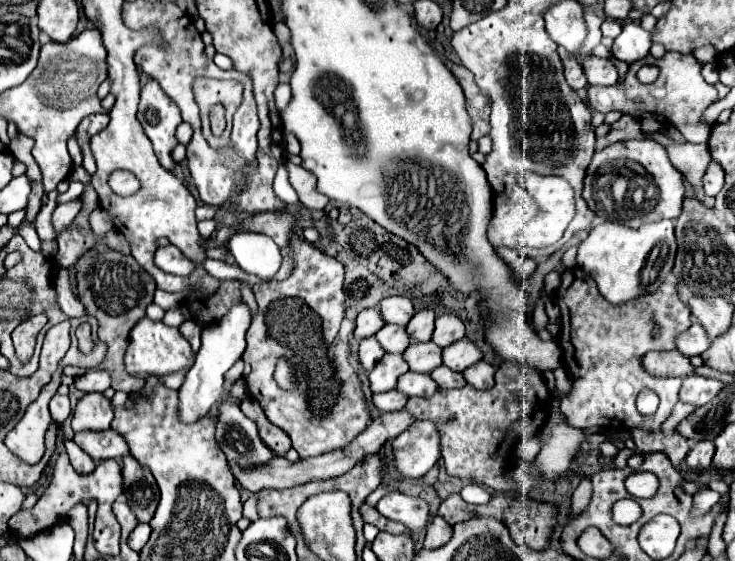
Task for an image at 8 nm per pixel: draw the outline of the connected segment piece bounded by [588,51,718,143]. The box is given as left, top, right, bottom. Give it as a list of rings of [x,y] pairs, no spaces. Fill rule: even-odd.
[[[668,51],[664,57],[656,59],[648,55],[646,59],[640,59],[628,67],[628,73],[622,83],[610,85],[610,87],[588,87],[588,105],[594,111],[600,111],[602,115],[610,111],[618,111],[622,115],[630,115],[634,119],[642,117],[654,117],[662,125],[674,125],[678,131],[690,141],[690,143],[708,143],[710,125],[704,121],[704,111],[718,101],[718,91],[708,85],[700,73],[700,63],[694,59],[694,55],[684,55],[676,51]],[[642,65],[656,65],[660,69],[660,77],[652,85],[642,85],[636,79],[636,71]]]

